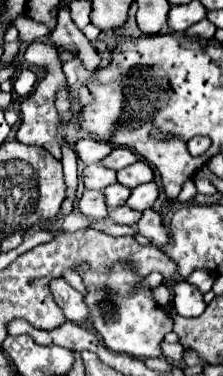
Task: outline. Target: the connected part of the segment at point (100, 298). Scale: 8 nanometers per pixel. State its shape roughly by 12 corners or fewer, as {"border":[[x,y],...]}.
{"border":[[130,264],[78,272],[108,350],[160,358],[174,320]]}

